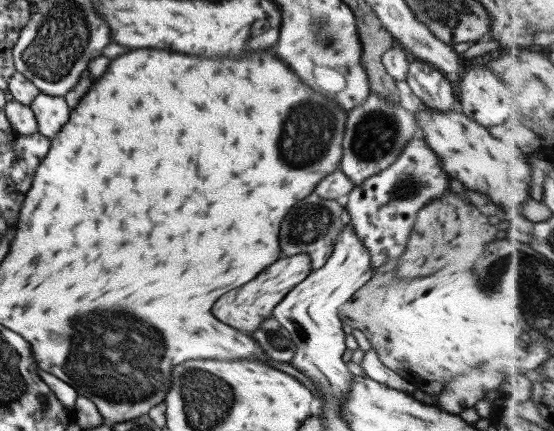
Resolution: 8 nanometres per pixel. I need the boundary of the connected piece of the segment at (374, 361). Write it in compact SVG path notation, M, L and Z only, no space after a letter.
M369 348L364 353L359 366L369 379L379 382L387 388L393 388L393 390L399 390L410 395L416 394L416 390L410 382L379 362L374 348Z

